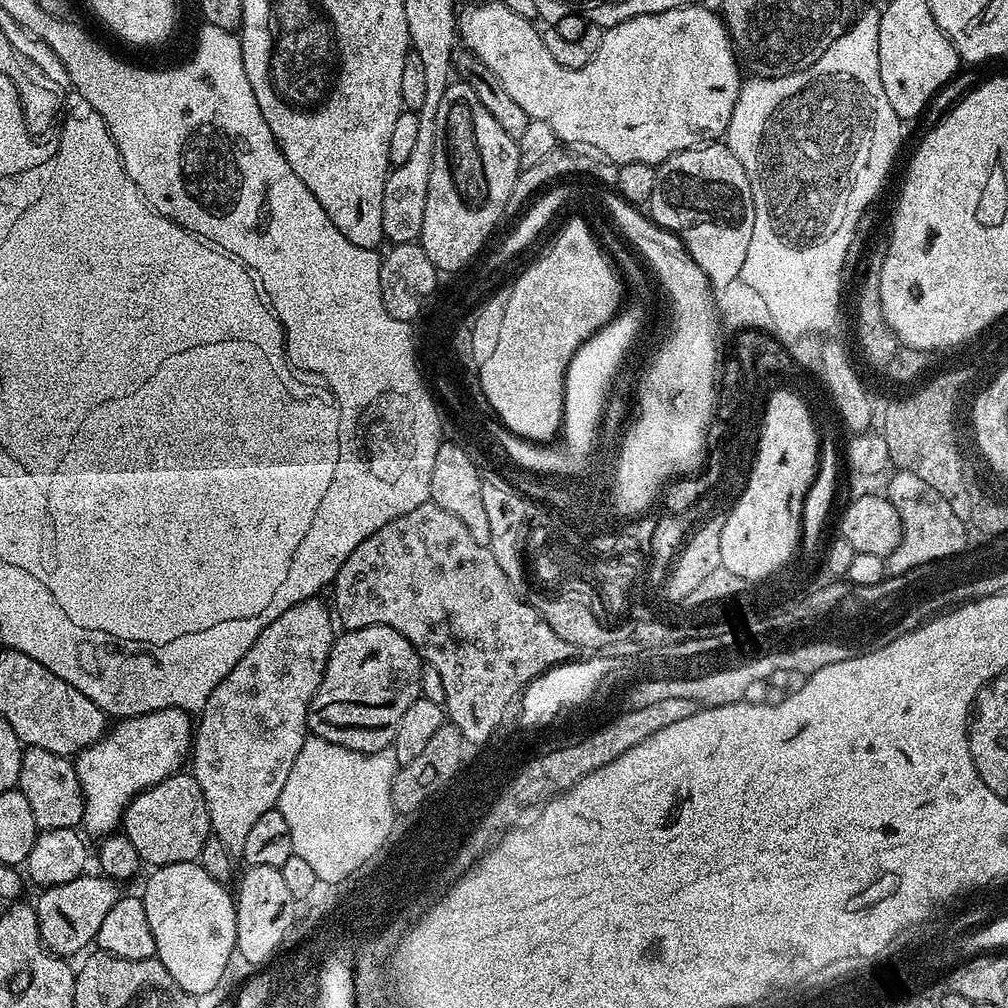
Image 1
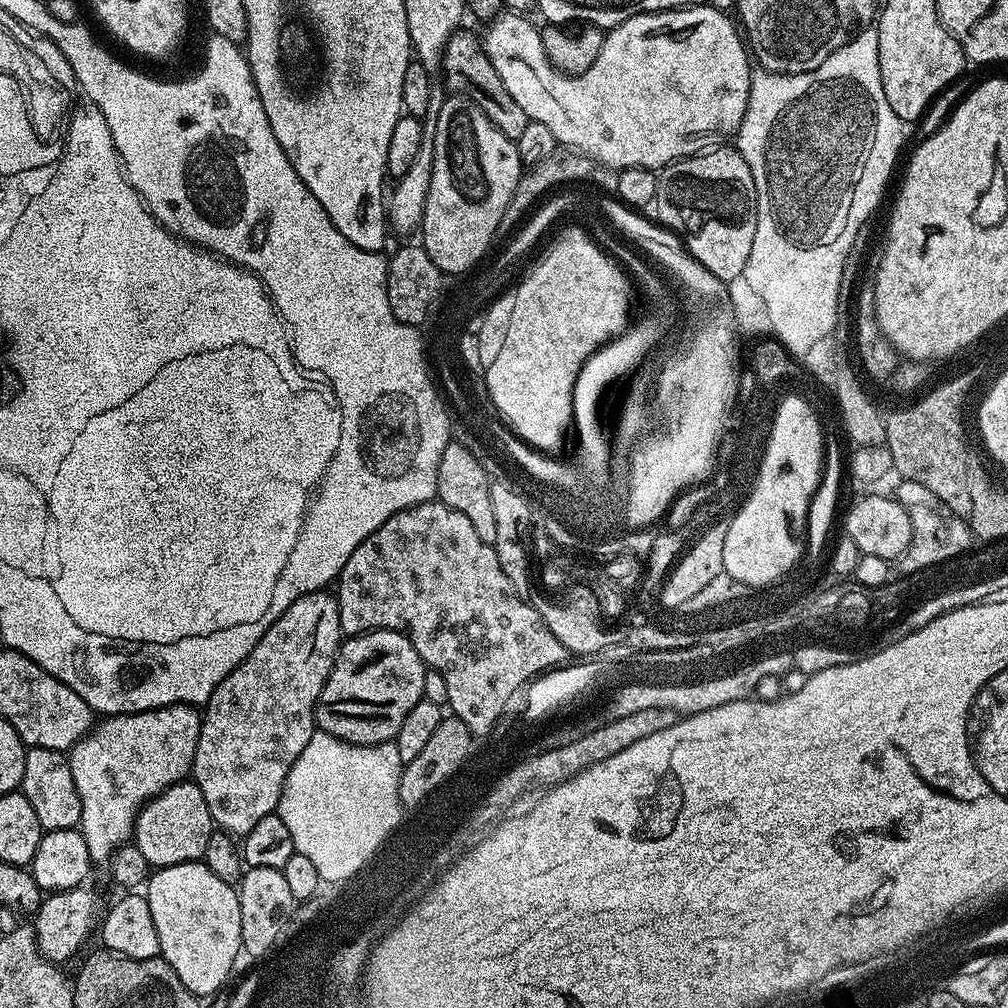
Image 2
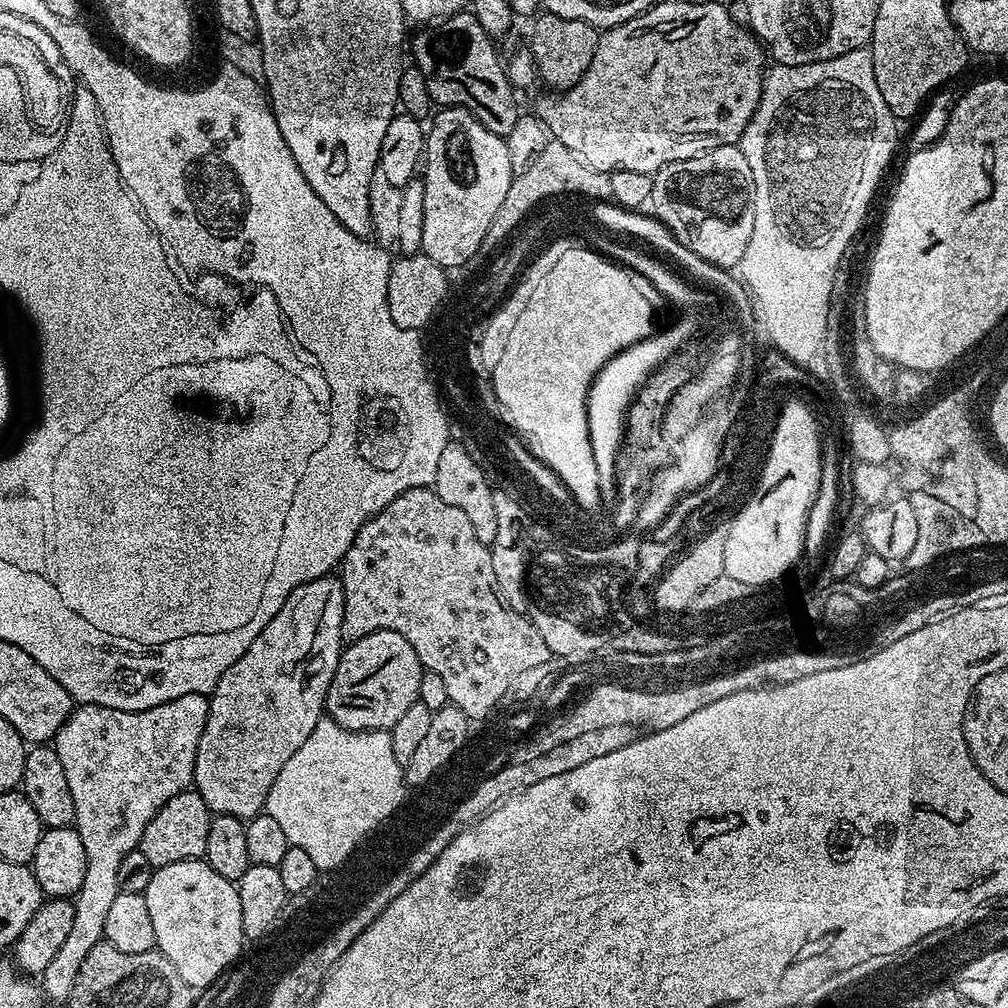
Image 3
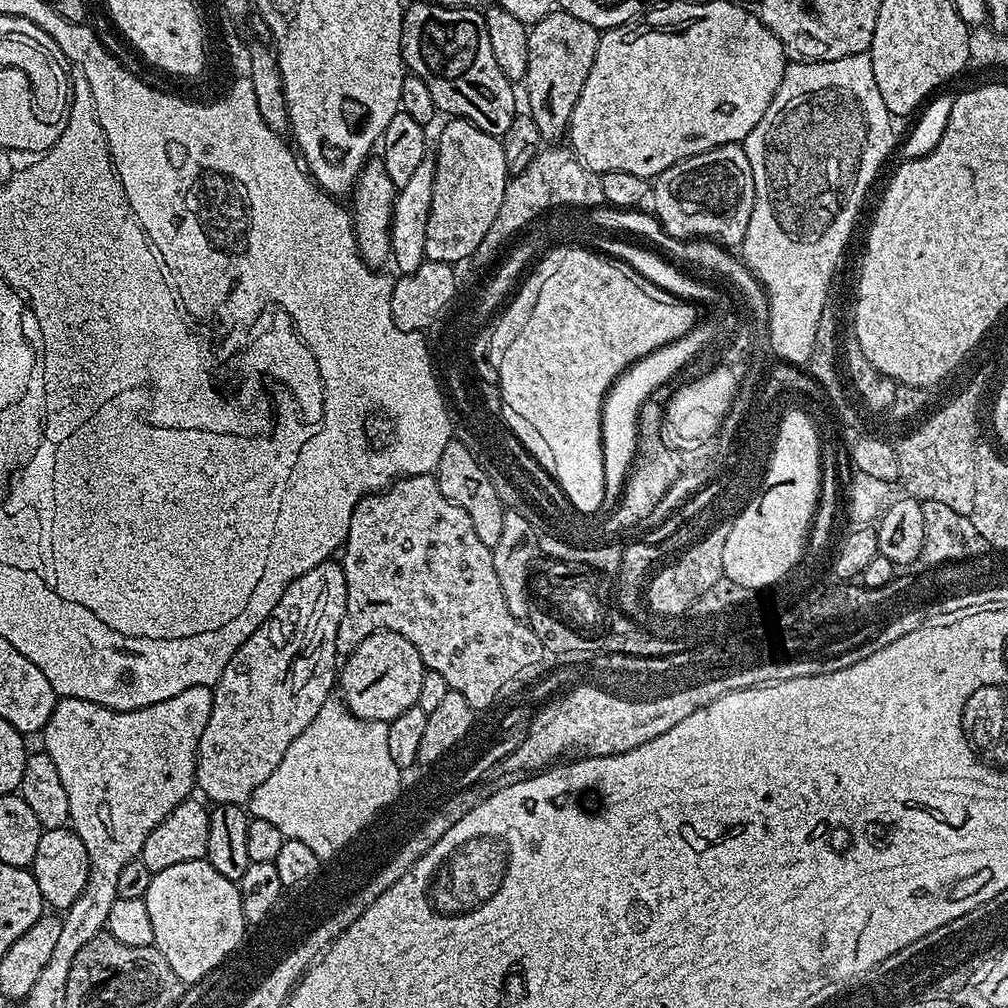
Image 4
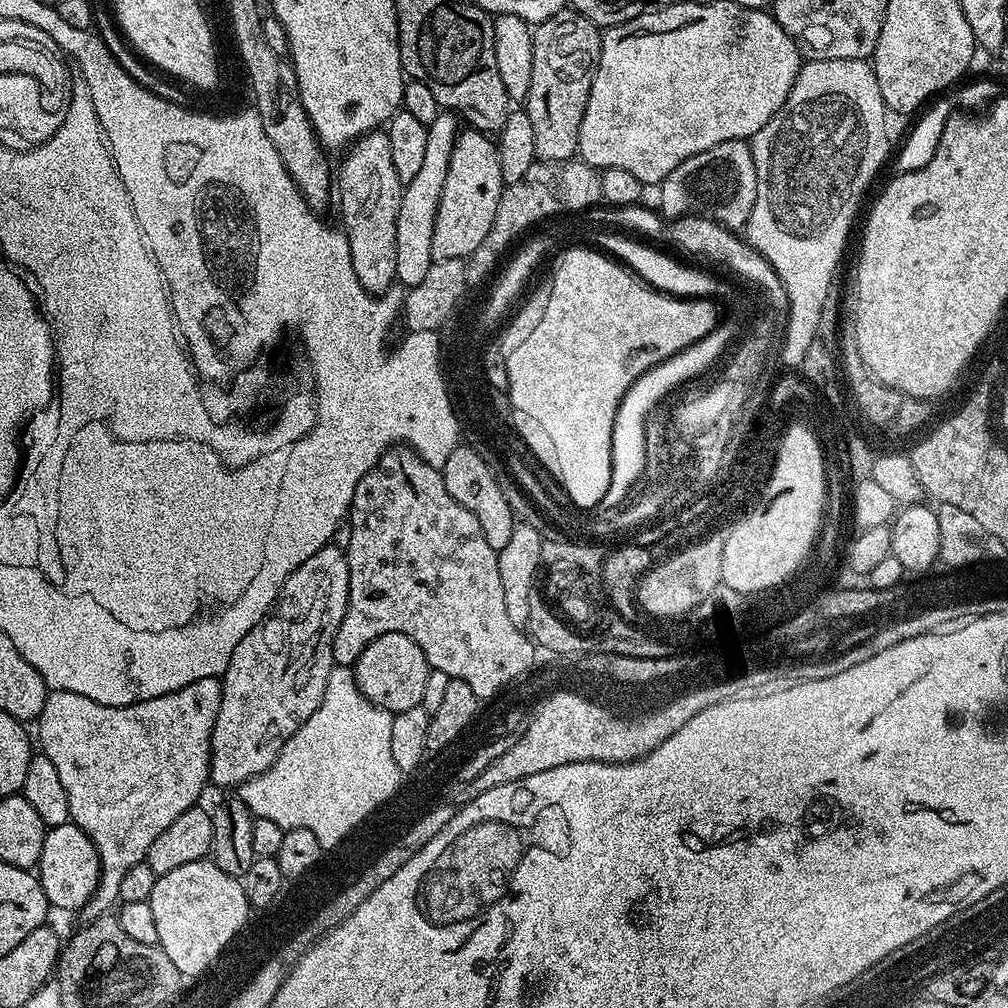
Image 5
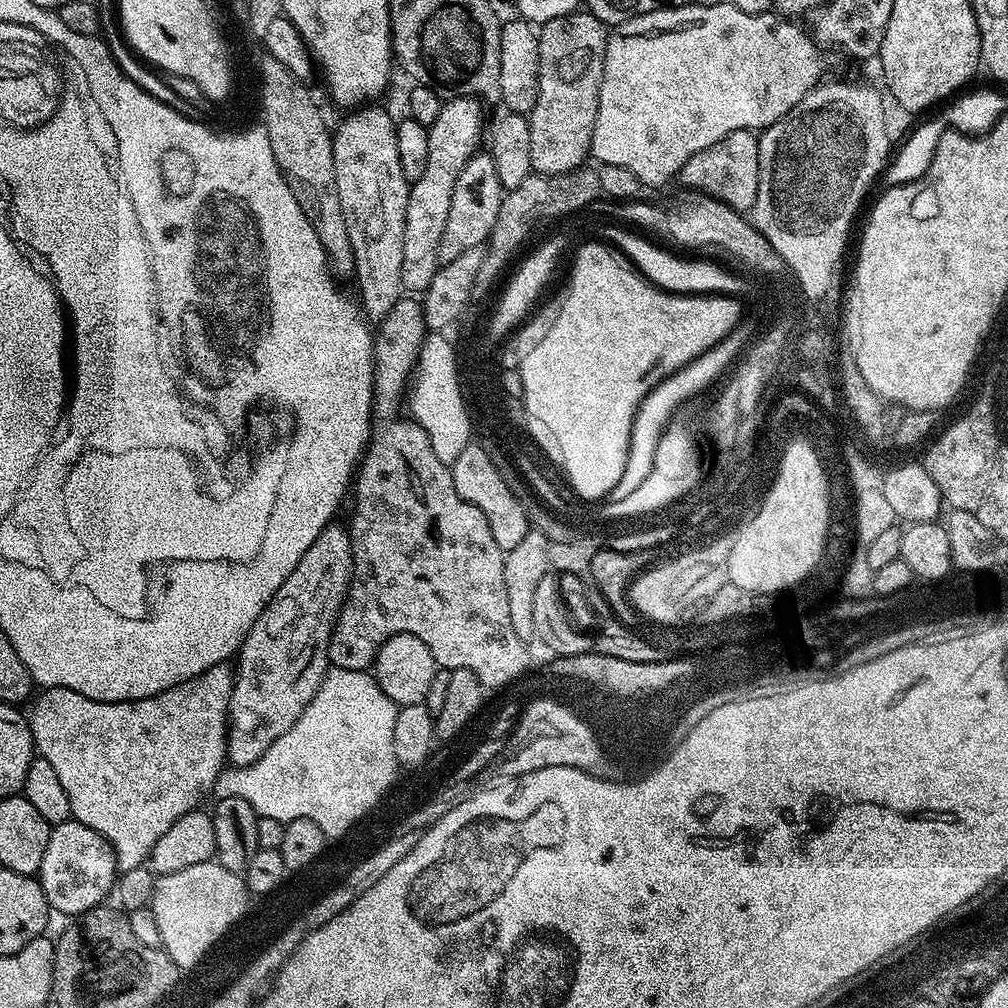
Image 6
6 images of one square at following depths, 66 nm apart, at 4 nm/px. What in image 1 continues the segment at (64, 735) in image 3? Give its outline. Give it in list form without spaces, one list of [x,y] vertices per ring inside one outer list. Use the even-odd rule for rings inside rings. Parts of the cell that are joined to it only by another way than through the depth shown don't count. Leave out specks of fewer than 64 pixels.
[[[163,708],[141,716],[120,718],[113,724],[116,725],[113,728],[111,725],[100,739],[95,740],[89,748],[81,750],[74,760],[84,795],[82,828],[89,837],[92,835],[96,836],[95,838],[103,838],[113,835],[121,827],[128,803],[139,792],[144,792],[166,778],[170,778],[175,772],[181,771],[190,760],[194,739],[194,720],[181,708]]]

